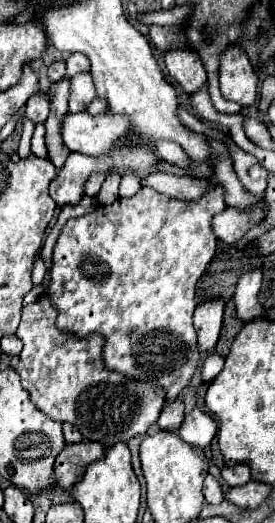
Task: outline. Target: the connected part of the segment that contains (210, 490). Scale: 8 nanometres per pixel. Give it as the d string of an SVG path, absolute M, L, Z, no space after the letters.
M207 475L205 485L203 485L203 495L209 505L219 505L223 501L223 491L221 491L219 483L213 479L213 475Z

